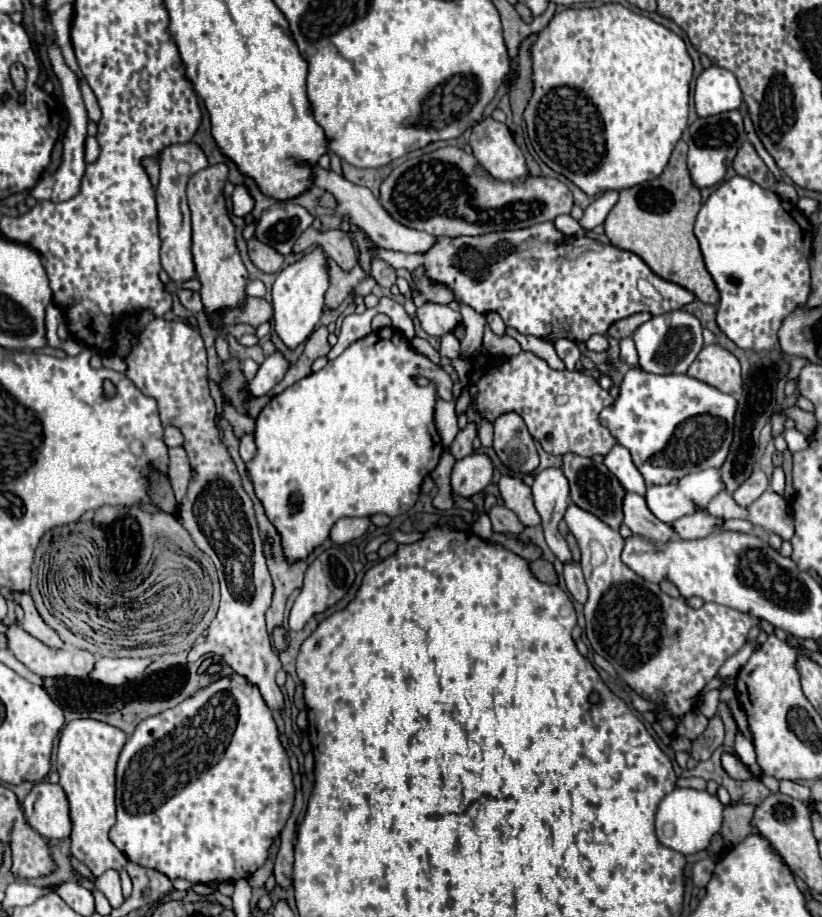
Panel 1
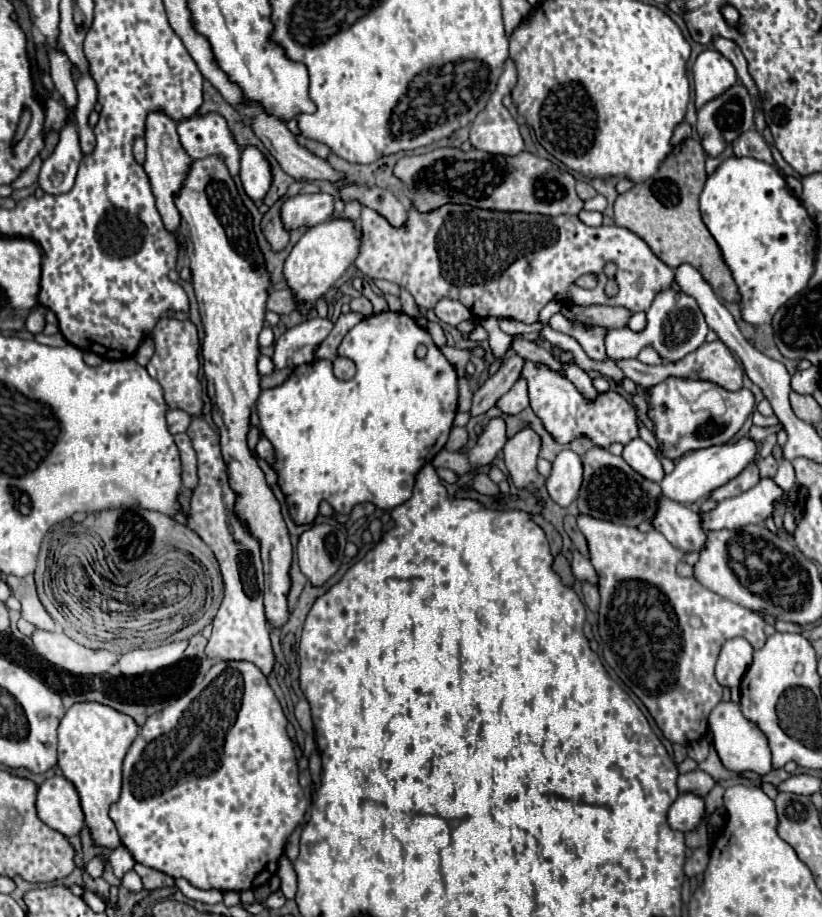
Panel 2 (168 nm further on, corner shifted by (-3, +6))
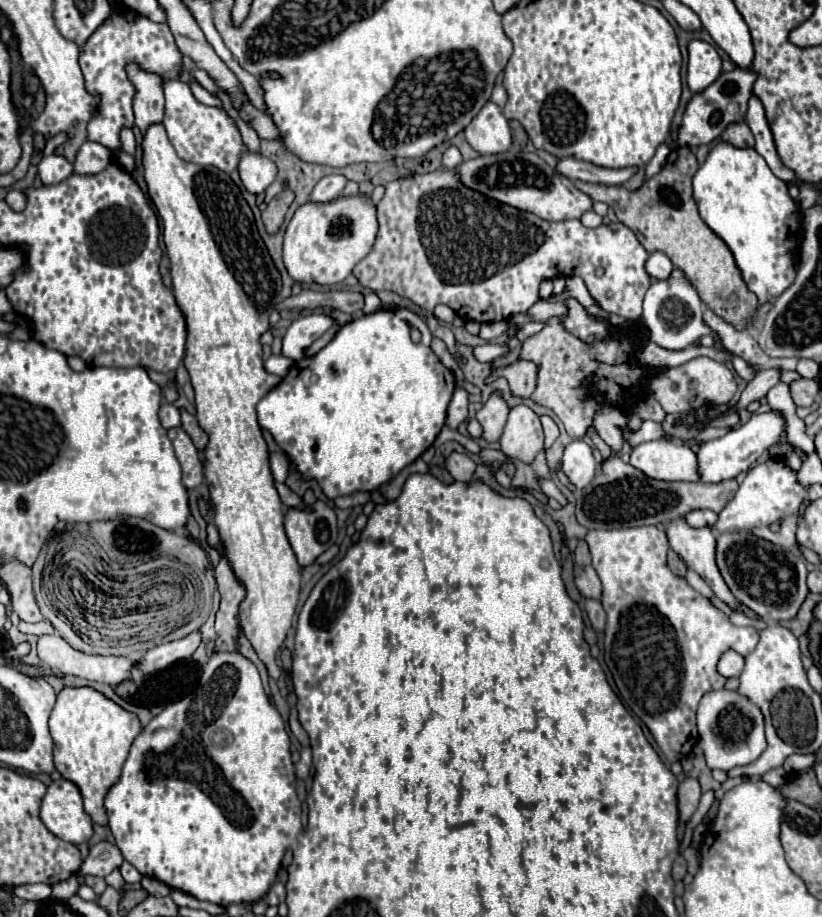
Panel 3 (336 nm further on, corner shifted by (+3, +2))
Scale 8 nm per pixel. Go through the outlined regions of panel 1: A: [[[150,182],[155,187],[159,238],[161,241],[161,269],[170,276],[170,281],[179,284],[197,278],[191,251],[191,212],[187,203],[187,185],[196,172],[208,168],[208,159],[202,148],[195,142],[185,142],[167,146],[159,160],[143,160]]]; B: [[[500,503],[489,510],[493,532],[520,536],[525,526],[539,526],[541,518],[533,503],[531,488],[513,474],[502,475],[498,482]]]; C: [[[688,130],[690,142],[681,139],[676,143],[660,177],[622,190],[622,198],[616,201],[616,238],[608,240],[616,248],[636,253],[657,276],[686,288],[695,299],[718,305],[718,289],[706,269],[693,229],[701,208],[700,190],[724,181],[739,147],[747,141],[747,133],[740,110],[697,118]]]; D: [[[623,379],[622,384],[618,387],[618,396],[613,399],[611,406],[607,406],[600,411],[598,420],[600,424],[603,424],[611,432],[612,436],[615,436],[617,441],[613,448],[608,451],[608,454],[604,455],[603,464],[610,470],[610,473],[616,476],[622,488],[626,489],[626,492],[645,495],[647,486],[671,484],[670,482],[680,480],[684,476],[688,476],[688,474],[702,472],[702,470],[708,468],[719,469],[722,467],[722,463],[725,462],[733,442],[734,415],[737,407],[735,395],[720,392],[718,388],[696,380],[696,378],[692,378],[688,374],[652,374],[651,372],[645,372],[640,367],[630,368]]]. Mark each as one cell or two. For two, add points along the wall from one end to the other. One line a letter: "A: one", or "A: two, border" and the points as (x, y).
A: two, border (158, 160), (159, 177), (157, 187)
B: two, border (499, 503), (507, 507), (524, 526)
C: two, border (687, 142), (686, 167), (690, 182), (700, 189)
D: two, border (616, 443), (623, 445), (627, 449), (631, 462), (647, 485)

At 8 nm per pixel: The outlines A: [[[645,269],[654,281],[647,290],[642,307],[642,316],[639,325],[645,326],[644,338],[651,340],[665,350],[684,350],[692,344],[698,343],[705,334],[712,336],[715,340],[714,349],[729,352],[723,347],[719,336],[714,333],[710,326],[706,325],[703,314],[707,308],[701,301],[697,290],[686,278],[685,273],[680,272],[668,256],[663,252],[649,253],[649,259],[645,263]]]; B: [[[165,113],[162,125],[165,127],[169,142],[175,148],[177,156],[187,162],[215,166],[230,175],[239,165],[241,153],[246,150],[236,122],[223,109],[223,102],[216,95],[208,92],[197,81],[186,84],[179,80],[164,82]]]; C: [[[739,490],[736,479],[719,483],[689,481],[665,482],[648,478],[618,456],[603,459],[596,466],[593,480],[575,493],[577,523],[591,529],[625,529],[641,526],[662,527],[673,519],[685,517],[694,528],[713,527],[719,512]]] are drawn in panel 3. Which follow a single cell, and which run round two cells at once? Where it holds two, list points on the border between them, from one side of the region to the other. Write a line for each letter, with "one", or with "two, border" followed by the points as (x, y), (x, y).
A: two, border (675, 266), (667, 279), (656, 281)
B: two, border (190, 85), (192, 95), (198, 101), (221, 108)
C: two, border (718, 514), (710, 509), (697, 508), (692, 509), (684, 516)

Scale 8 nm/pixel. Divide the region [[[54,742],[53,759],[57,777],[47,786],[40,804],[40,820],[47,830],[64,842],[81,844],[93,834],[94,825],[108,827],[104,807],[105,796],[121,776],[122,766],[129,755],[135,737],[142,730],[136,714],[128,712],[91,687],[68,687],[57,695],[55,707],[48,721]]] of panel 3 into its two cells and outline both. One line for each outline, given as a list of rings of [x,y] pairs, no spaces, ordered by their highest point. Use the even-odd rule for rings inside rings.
[[[68,687],[57,695],[55,707],[48,721],[54,742],[53,759],[57,776],[73,782],[83,799],[85,813],[94,825],[108,827],[108,817],[104,807],[105,796],[121,776],[122,766],[129,755],[135,737],[142,730],[136,714],[128,712],[91,687]]]
[[[57,776],[47,786],[39,814],[47,830],[64,842],[81,844],[93,834],[94,824],[85,813],[79,788],[66,778]]]

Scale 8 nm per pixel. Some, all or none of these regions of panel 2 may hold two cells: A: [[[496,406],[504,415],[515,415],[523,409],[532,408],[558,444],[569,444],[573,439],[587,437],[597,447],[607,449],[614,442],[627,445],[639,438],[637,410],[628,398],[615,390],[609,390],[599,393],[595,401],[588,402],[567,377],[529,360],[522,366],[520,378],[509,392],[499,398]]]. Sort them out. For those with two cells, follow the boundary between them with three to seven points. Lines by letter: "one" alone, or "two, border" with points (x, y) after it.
A: two, border (520, 377), (526, 380), (530, 406)

